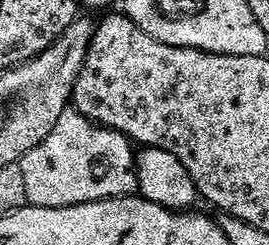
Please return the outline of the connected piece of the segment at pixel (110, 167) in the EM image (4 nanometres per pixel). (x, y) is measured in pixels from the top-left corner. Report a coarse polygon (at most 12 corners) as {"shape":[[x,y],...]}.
{"shape":[[68,108],[18,163],[56,210],[134,195],[131,139]]}

